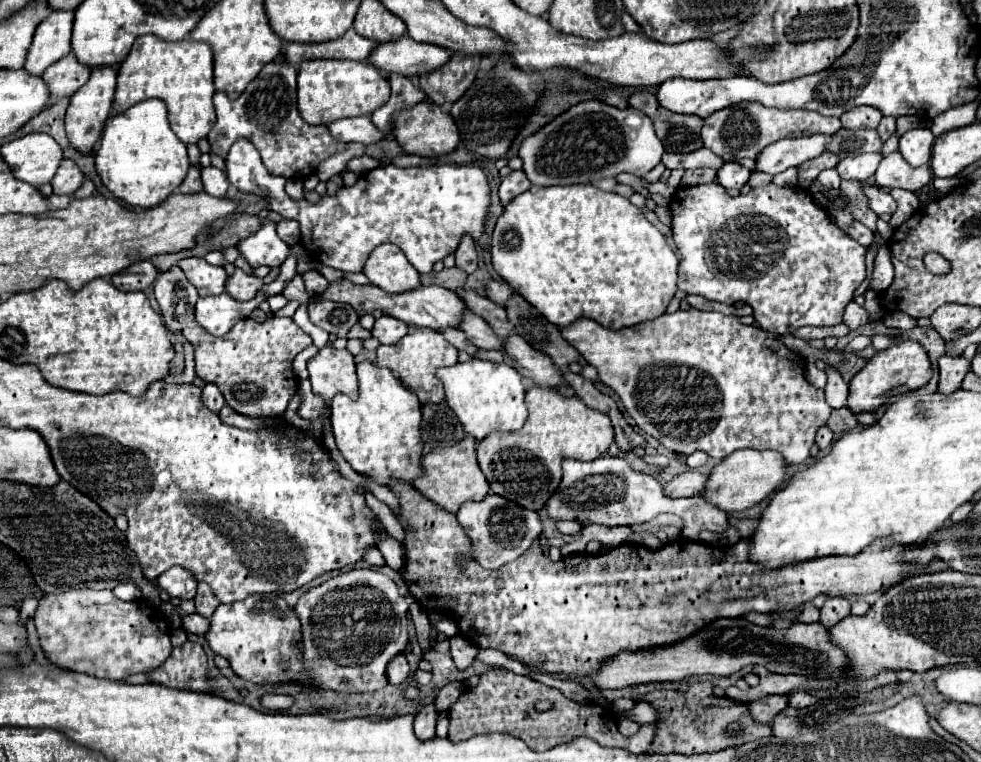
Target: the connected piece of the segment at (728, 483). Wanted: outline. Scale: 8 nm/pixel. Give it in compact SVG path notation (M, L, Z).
M754 449L734 451L730 457L722 459L710 471L708 481L706 481L706 489L698 495L702 495L710 505L716 505L718 509L722 509L726 513L744 511L748 507L760 503L764 497L772 495L778 487L782 487L784 471L786 471L786 461L782 459L780 453L754 451Z

